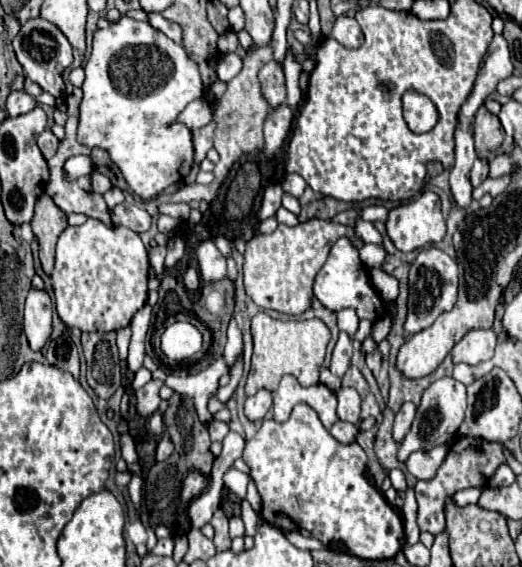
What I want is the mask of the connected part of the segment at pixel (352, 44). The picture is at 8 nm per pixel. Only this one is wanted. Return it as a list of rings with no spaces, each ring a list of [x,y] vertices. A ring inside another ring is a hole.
[[[339,16],[335,26],[333,26],[333,32],[331,36],[343,44],[345,48],[359,48],[363,44],[363,32],[357,24],[355,18],[347,18],[347,16]]]

